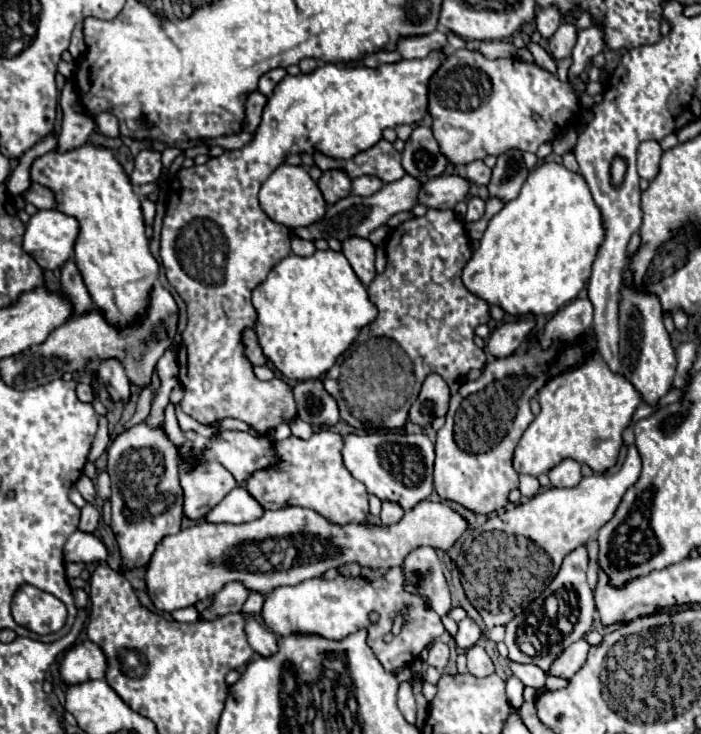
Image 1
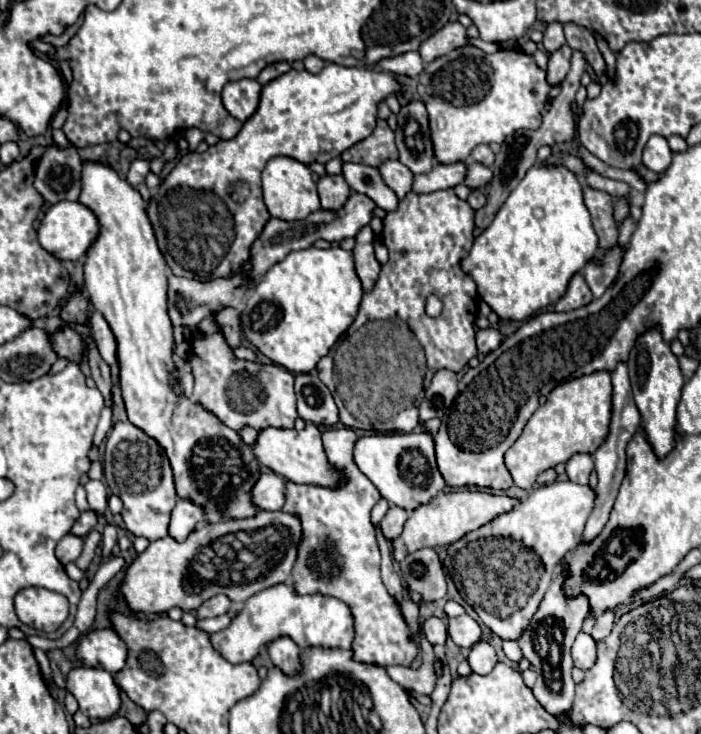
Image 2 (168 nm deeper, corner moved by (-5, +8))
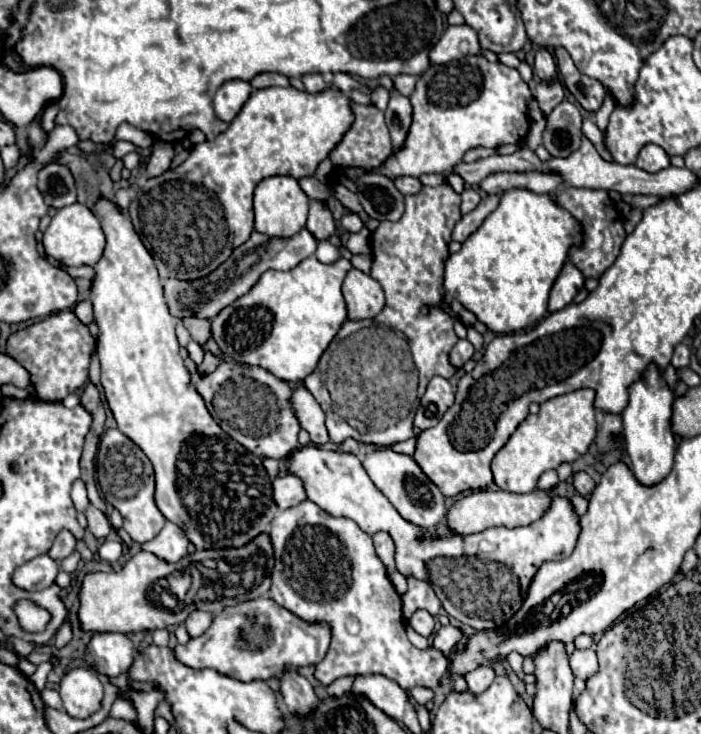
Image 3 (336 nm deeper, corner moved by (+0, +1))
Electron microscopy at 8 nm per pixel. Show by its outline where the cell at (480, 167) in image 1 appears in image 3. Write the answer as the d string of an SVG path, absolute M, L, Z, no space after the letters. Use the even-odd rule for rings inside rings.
M472 148L464 154L464 162L476 162L480 158L486 158L486 156L492 156L496 150L494 148Z

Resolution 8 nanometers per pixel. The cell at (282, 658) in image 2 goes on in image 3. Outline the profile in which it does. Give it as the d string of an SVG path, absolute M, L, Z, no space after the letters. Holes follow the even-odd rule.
M294 670L286 672L280 678L280 692L284 696L286 710L290 714L300 714L302 718L310 716L312 710L316 710L316 706L320 704L320 700L314 694L314 688L310 686L310 682Z

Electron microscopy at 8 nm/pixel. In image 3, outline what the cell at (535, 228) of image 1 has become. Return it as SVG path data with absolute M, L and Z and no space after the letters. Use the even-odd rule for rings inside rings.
M508 190L500 196L498 208L488 214L482 226L462 242L462 248L444 262L444 288L494 334L524 330L546 316L550 288L568 260L570 246L580 244L580 238L580 224L564 208L556 206L552 196L534 194L530 190Z

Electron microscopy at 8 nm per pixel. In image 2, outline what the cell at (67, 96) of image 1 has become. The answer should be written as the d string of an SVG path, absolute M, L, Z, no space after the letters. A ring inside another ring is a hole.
M49 145L45 149L45 155L37 163L35 181L33 187L41 193L41 197L47 203L59 203L59 201L77 201L81 191L81 159L73 145L59 149L57 145Z

